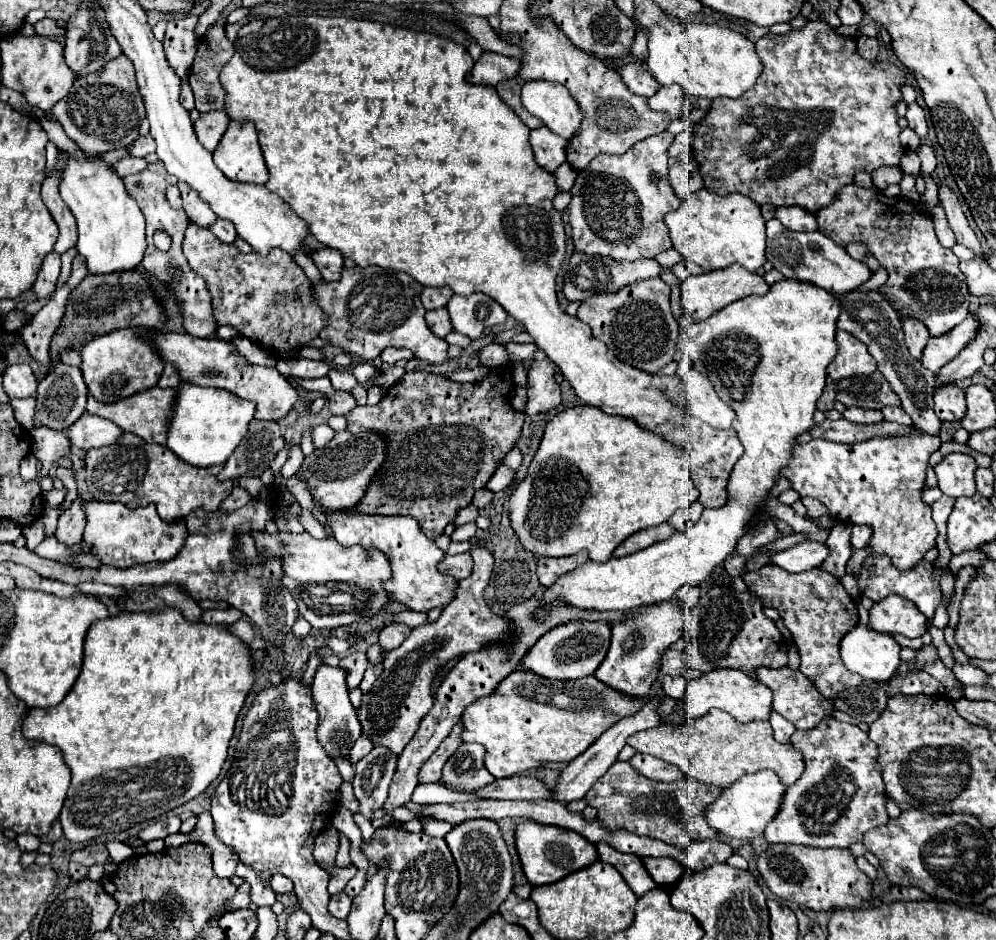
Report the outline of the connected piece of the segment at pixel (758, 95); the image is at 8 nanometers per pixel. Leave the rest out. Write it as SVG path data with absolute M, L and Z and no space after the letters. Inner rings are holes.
M815 20L815 22L807 22L803 28L799 30L791 30L789 34L765 34L763 38L759 38L755 42L755 48L757 48L757 56L761 58L763 62L763 72L757 80L757 84L745 92L745 96L737 98L737 100L731 100L731 98L715 98L711 102L711 108L717 108L715 110L709 110L707 114L715 114L715 120L711 120L711 116L703 118L695 128L701 128L701 130L695 130L695 140L689 148L689 152L681 154L679 160L685 160L685 158L691 158L693 162L699 164L699 172L705 180L705 188L711 188L715 192L721 192L723 196L725 194L733 194L733 192L739 192L739 194L745 194L749 196L753 202L757 204L773 204L773 206L793 206L793 204L799 204L803 208L807 208L809 212L817 212L819 208L831 204L835 200L835 194L853 182L855 174L857 172L873 172L877 170L879 166L899 166L899 160L903 158L905 154L905 148L901 146L899 142L899 124L897 124L897 114L895 114L895 104L901 98L901 86L907 84L907 76L913 76L911 70L907 68L901 68L897 64L891 64L887 60L863 60L859 54L857 54L857 46L855 46L855 38L853 36L841 36L839 32L835 32L829 24L823 24L823 20ZM813 116L821 116L823 120L817 120Z

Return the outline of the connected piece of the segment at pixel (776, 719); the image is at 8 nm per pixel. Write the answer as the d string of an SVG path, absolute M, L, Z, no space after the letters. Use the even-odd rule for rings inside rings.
M771 712L769 722L771 722L771 728L775 732L775 740L789 742L789 736L795 732L795 726L789 720L785 720L781 714L777 714L777 712Z

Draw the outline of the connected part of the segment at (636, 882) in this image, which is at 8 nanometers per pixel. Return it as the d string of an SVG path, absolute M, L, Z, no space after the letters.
M597 844L597 852L599 852L601 862L607 862L619 870L619 874L625 878L625 882L637 896L643 896L649 890L657 888L655 880L651 880L651 876L647 876L647 870L643 868L643 862L639 856L621 854L619 850L611 848L609 844Z

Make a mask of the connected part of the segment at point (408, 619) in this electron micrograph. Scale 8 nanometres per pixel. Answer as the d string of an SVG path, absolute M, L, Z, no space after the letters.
M399 612L399 614L393 614L393 622L403 622L411 628L417 628L417 626L423 626L427 624L427 614L421 614L421 612Z

